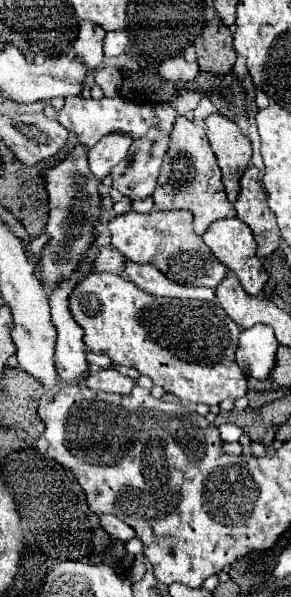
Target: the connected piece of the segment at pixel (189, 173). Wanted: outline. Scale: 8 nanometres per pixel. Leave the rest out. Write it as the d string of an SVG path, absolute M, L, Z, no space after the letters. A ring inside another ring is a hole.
M183 116L177 118L175 128L171 130L171 144L163 160L153 200L159 210L179 208L193 212L193 228L197 234L203 234L215 220L235 216L235 210L225 196L225 188L221 184L221 170L217 166L215 154L211 152L203 126L193 124Z

